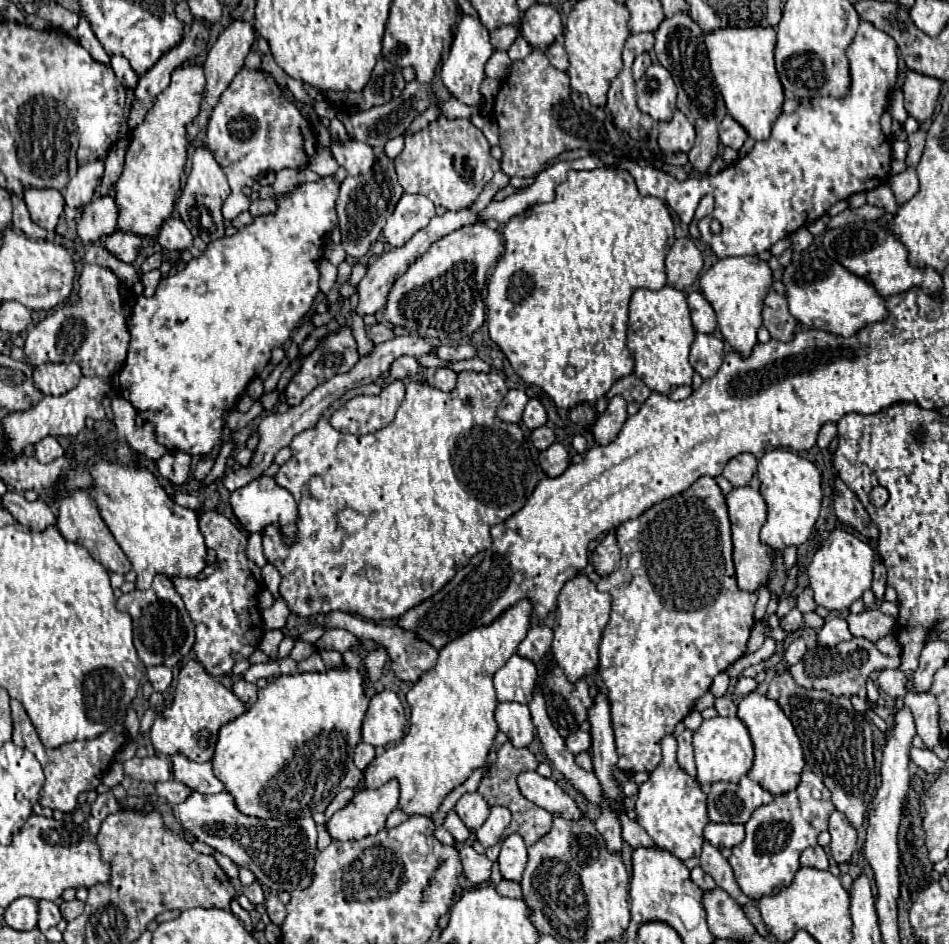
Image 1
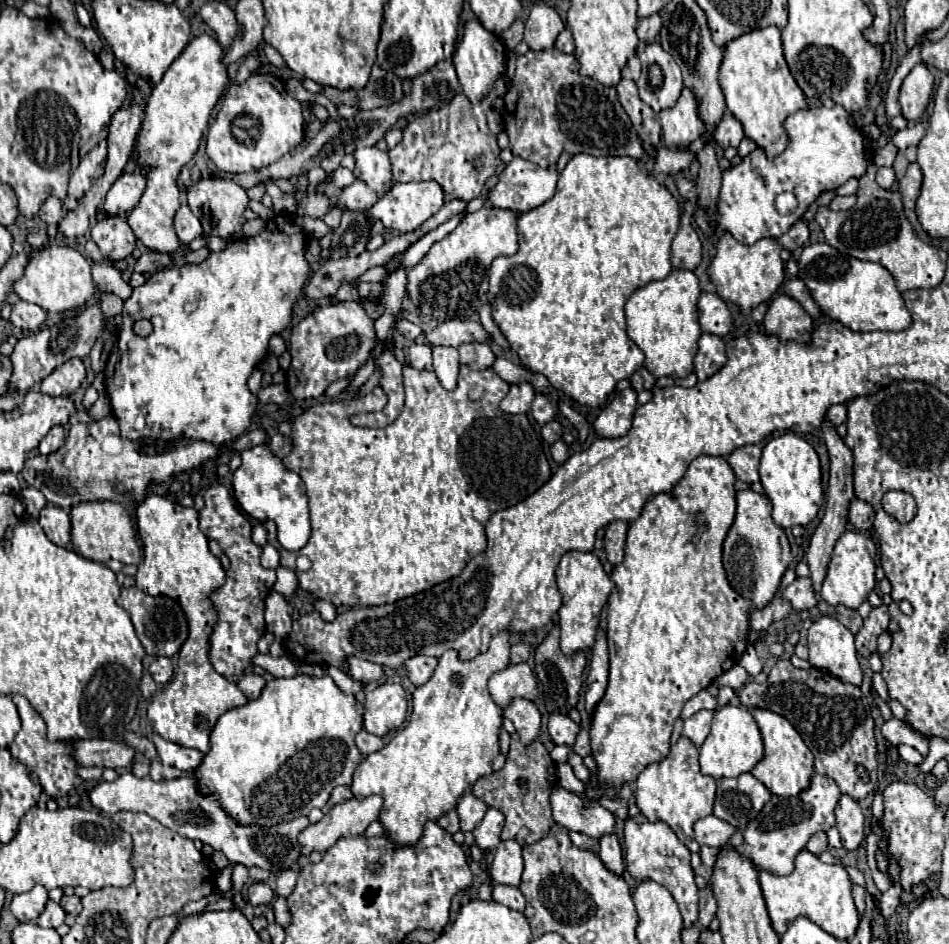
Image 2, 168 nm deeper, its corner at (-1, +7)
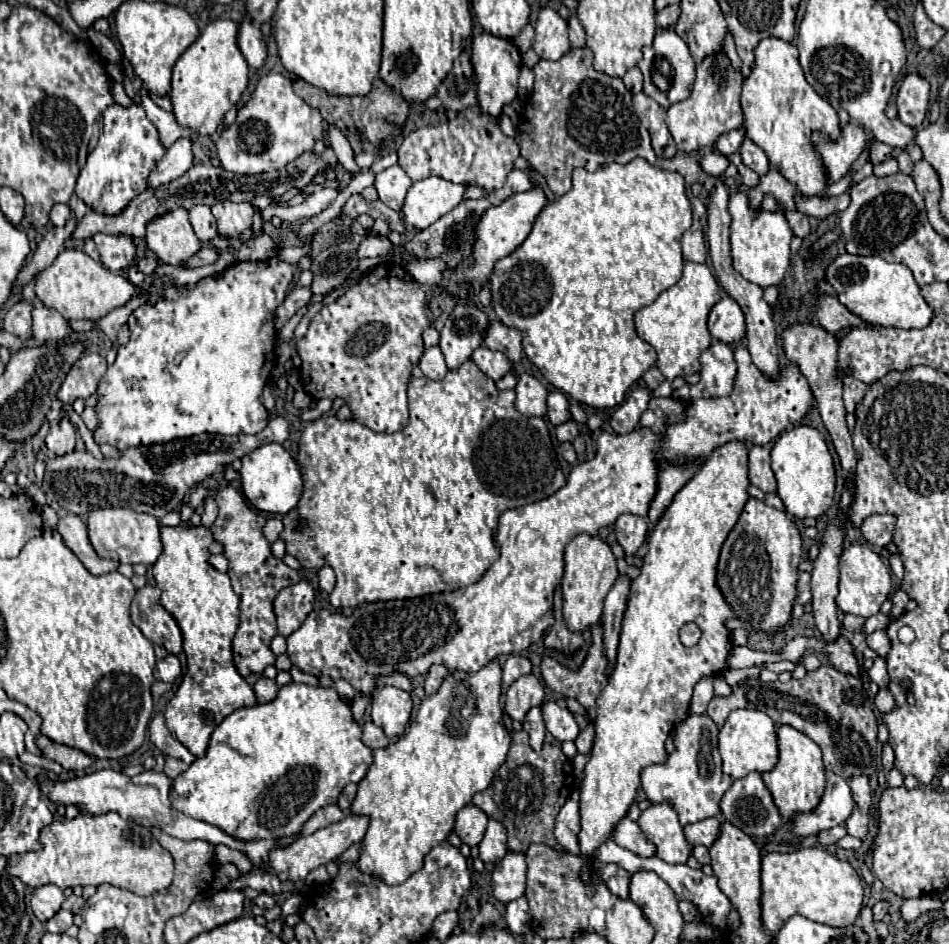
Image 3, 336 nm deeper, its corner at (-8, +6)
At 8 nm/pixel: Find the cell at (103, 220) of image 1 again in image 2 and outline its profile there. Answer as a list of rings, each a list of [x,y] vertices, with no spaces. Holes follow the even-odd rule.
[[[139,170],[133,174],[121,174],[117,182],[111,186],[99,210],[107,216],[129,214],[135,208],[135,202],[139,202],[143,188],[145,188],[145,178]]]

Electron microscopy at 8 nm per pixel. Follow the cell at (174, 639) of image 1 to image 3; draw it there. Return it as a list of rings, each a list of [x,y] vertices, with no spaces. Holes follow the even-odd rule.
[[[158,587],[138,589],[132,601],[132,621],[152,643],[160,643],[168,653],[178,655],[182,651],[182,633],[174,617],[160,605]]]

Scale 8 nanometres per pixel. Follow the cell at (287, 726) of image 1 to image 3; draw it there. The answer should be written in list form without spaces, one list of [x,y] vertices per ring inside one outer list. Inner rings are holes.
[[[302,683],[284,685],[274,701],[242,707],[214,729],[206,755],[196,759],[186,773],[180,773],[172,781],[170,803],[176,811],[216,825],[240,841],[294,835],[318,809],[336,803],[348,783],[362,781],[372,765],[372,749],[366,747],[360,737],[362,727],[352,719],[348,701],[340,699],[336,689]]]

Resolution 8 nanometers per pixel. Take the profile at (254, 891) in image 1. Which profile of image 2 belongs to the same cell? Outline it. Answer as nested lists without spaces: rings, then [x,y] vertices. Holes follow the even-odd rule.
[[[255,882],[247,888],[247,900],[253,904],[253,906],[259,906],[259,904],[269,904],[273,900],[273,890],[269,888],[269,884],[265,882]]]

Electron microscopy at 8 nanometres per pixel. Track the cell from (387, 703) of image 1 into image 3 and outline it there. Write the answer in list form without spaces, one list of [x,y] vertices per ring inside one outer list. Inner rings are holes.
[[[380,687],[372,693],[372,721],[388,737],[400,737],[410,721],[412,699],[410,693],[398,687]]]

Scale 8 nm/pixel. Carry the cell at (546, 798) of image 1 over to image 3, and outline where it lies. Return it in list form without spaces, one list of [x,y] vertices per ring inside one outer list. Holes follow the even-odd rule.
[[[624,817],[620,821],[620,825],[614,829],[612,841],[618,843],[620,847],[624,847],[624,849],[636,853],[638,857],[654,857],[656,855],[654,843],[650,843],[646,839],[646,835],[642,833],[642,829],[638,827],[638,823],[630,821],[628,817]]]

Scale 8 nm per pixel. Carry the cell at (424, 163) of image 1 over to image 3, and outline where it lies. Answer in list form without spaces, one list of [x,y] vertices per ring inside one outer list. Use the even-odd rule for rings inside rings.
[[[476,105],[464,109],[456,119],[444,125],[422,127],[408,133],[398,149],[398,165],[412,181],[436,175],[452,183],[480,185],[486,187],[486,191],[498,189],[506,183],[506,175],[514,169],[516,157],[518,143],[506,137]]]

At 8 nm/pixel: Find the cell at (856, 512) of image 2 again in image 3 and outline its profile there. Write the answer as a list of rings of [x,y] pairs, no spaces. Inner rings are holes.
[[[872,515],[862,523],[862,535],[868,543],[876,547],[886,547],[892,543],[894,537],[894,523],[896,519],[892,515]]]

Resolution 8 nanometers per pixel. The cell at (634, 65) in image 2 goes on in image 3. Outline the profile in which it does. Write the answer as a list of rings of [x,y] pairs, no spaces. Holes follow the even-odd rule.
[[[638,67],[630,69],[630,71],[624,75],[624,85],[628,87],[628,91],[630,91],[632,95],[636,95],[636,93],[642,91],[642,73],[640,73]]]

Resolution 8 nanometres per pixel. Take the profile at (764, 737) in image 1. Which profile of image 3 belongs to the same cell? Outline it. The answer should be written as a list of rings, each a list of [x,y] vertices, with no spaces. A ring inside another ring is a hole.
[[[778,725],[778,747],[780,747],[780,761],[772,771],[762,773],[762,779],[770,789],[780,815],[784,819],[792,819],[796,813],[814,811],[826,787],[826,771],[824,771],[820,747],[804,733],[786,725]]]

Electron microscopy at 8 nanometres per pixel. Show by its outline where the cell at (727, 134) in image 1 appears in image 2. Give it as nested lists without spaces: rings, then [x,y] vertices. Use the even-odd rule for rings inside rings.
[[[725,114],[723,120],[721,120],[719,126],[717,126],[715,142],[717,142],[721,148],[729,148],[729,146],[735,146],[735,148],[737,148],[743,138],[745,138],[745,134],[743,134],[741,122],[739,122],[733,114]]]

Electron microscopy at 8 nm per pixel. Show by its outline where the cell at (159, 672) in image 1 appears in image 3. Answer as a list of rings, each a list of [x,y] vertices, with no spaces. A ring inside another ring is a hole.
[[[168,655],[164,659],[160,659],[156,663],[156,671],[158,671],[158,679],[160,681],[174,681],[180,675],[180,659],[176,655]]]

